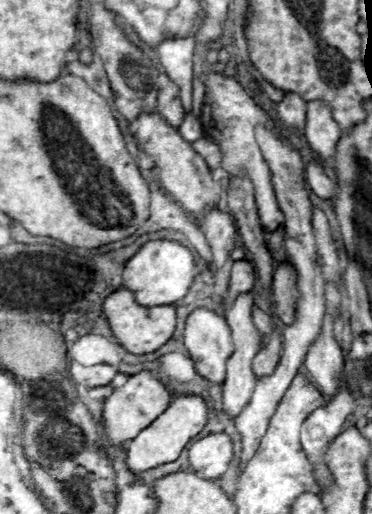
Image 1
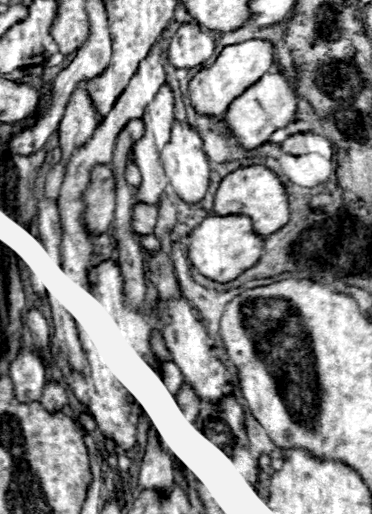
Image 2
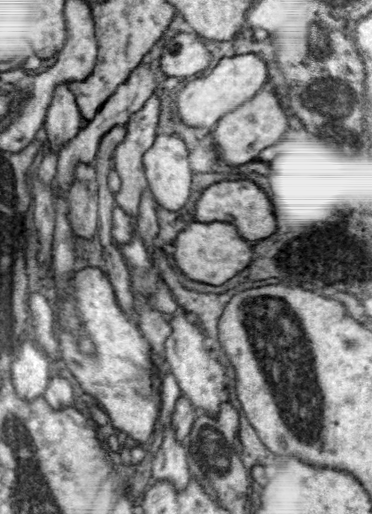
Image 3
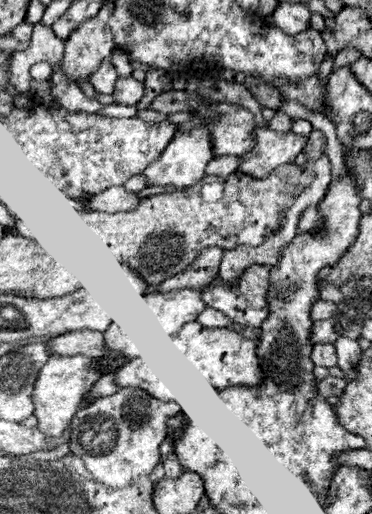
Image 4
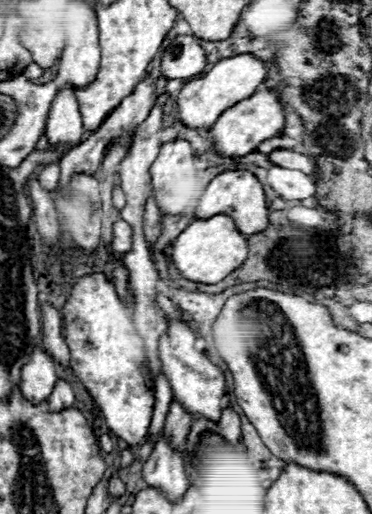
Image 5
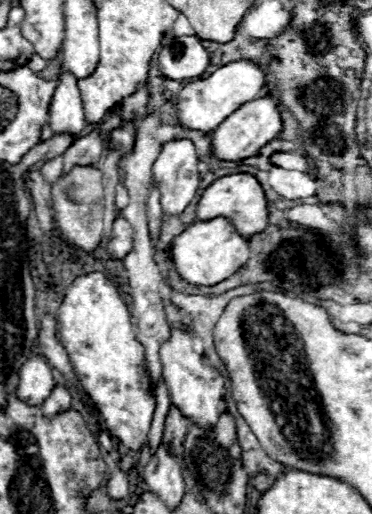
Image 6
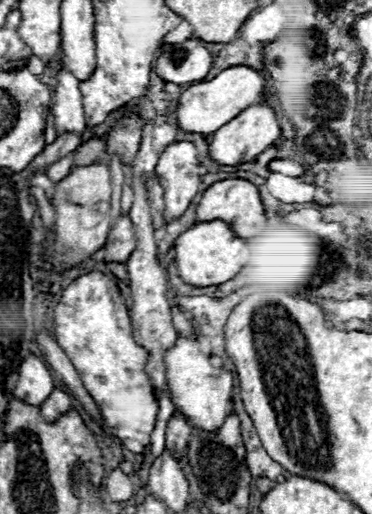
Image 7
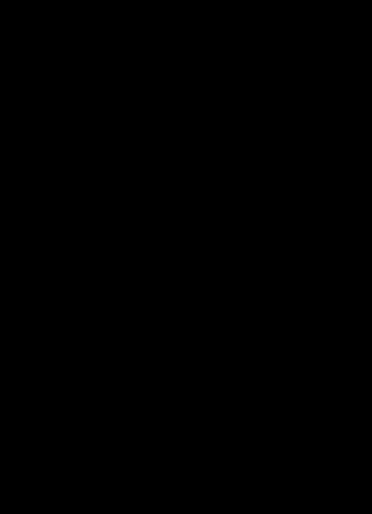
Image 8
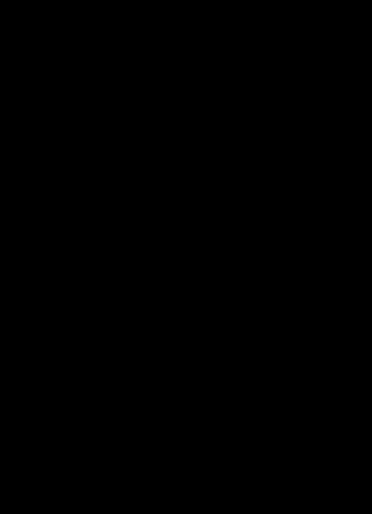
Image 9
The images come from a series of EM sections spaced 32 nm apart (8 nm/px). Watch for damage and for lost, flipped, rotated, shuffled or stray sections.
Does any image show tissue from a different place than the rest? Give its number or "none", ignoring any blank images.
4

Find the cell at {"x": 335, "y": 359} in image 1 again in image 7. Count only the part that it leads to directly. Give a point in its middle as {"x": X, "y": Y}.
{"x": 68, "y": 99}

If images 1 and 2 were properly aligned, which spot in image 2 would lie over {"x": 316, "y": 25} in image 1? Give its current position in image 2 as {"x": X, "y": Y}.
{"x": 17, "y": 470}

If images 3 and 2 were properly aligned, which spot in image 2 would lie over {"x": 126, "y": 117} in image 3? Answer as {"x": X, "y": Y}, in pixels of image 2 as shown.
{"x": 141, "y": 112}

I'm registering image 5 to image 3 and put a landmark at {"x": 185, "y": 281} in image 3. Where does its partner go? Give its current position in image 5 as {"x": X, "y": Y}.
{"x": 182, "y": 278}

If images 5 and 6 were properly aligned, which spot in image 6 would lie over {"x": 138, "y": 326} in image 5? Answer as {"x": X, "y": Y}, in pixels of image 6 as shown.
{"x": 138, "y": 329}

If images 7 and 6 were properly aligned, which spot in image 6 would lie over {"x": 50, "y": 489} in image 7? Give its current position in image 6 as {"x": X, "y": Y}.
{"x": 48, "y": 490}

